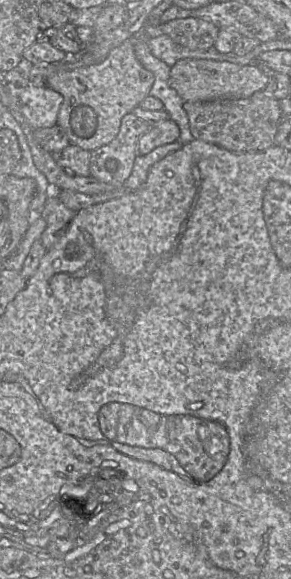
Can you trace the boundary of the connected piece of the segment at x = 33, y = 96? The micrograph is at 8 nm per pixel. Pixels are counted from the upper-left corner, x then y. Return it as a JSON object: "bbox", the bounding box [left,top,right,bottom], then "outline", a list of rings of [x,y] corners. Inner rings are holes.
{"bbox":[20,85,63,129],"outline":[[[28,85],[20,95],[22,114],[34,129],[57,125],[63,97],[45,85]]]}

